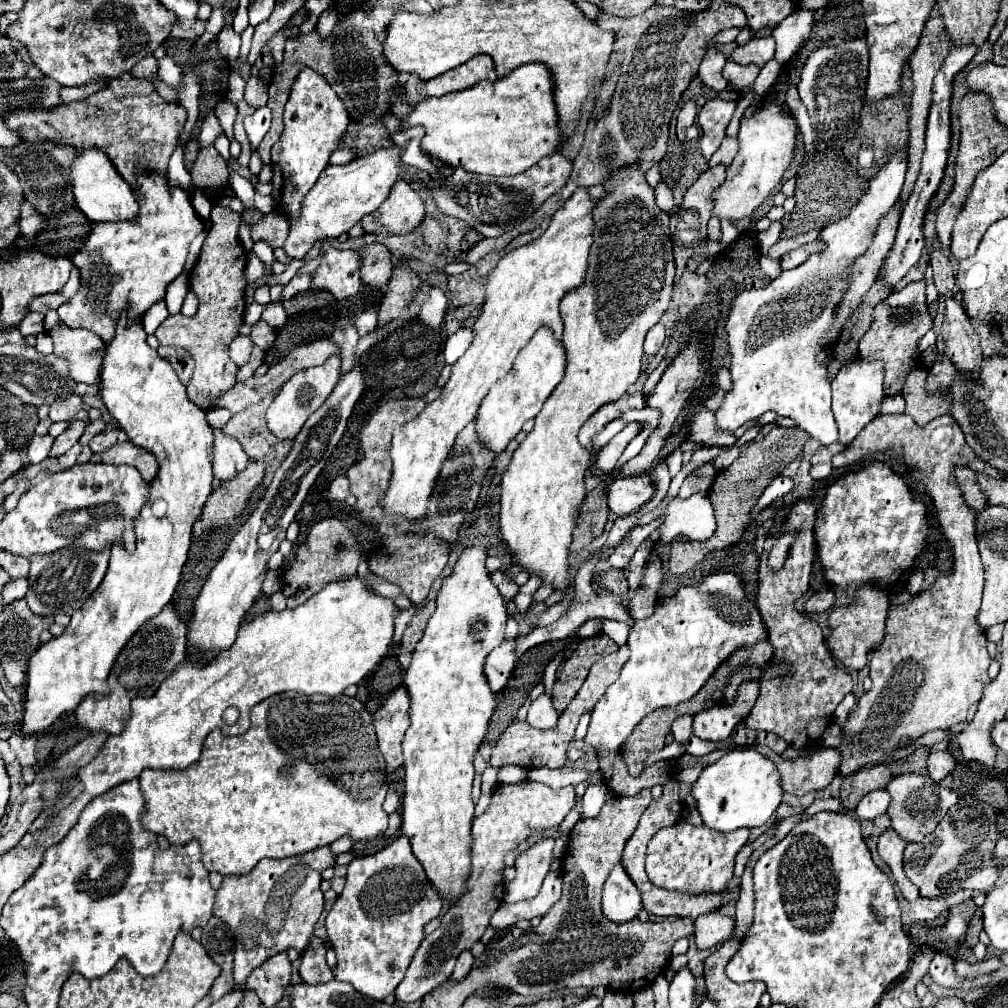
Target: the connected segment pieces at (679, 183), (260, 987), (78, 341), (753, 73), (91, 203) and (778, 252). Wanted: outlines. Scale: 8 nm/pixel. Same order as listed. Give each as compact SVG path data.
M669 136L667 154L661 160L661 180L673 190L677 206L681 206L687 188L699 178L699 172L707 168L709 164L701 154L699 142L671 142Z
M279 952L265 960L261 966L253 968L247 978L247 988L253 990L265 1006L273 1006L285 996L285 986L291 980L291 962L285 952Z
M57 324L49 330L55 350L53 354L69 362L69 372L75 382L95 384L99 380L99 358L93 356L97 348L103 346L103 340L83 328L67 328Z
M727 60L725 68L723 68L723 78L733 82L739 88L747 88L755 82L755 78L759 76L761 68L757 64L749 64L749 66L739 66L733 60Z
M89 146L77 150L71 160L71 190L77 206L91 222L115 222L115 220L135 220L139 206L131 192L131 186L119 176L109 156L103 150Z
M811 230L811 232L799 234L799 236L795 236L795 238L783 238L783 240L779 240L779 242L767 252L767 256L769 256L769 258L779 258L779 256L783 256L785 252L795 250L795 248L807 244L807 242L817 240L817 238L819 238L819 230Z

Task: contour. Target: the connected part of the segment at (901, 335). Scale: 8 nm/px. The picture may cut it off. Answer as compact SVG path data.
M925 280L911 282L899 292L891 292L873 312L873 326L859 340L859 356L865 360L881 360L885 368L885 394L895 396L901 392L903 382L913 366L919 364L917 340L933 326L925 302Z

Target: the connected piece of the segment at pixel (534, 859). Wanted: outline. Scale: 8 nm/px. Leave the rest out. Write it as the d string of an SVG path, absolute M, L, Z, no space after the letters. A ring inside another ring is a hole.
M543 838L517 856L515 860L517 876L511 884L505 886L503 900L507 904L535 898L539 894L543 878L547 876L549 866L553 862L553 844L555 844L553 838Z

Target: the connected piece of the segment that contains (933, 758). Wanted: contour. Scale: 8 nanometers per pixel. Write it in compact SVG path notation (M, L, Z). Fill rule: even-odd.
M933 750L927 760L927 770L933 780L943 780L955 768L955 758L949 750Z

